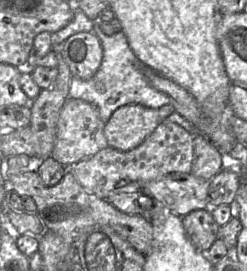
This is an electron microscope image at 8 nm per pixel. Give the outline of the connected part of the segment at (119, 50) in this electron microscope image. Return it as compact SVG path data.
M97 21L94 22L93 32L99 38L103 48L103 58L95 75L90 79L80 79L72 76L69 89L69 98L81 99L94 105L104 123L120 107L129 104L138 104L147 108L159 109L171 102L166 94L154 89L140 71L142 62L131 50L123 31L111 36L102 32Z

